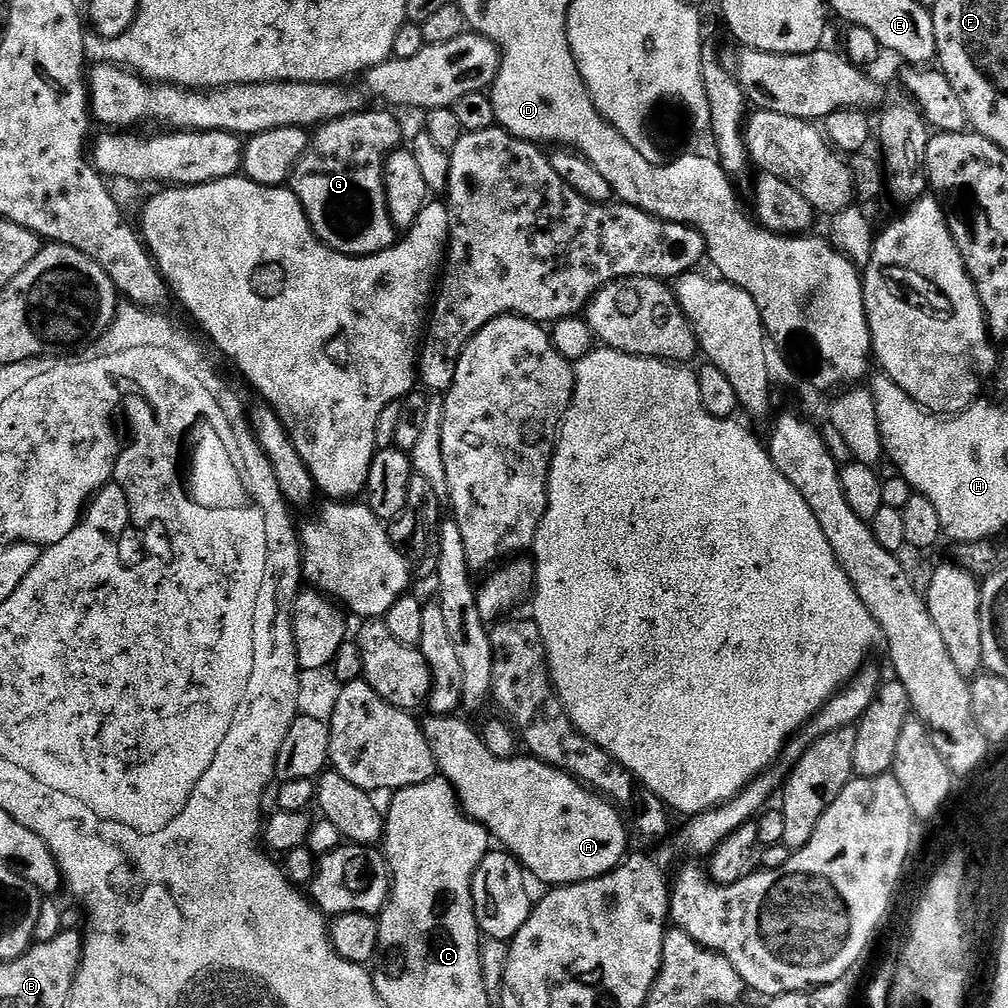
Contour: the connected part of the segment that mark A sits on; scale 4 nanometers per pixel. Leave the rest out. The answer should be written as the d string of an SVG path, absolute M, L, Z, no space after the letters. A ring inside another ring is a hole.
M429 715L427 719L422 724L424 735L428 737L428 745L432 747L439 775L452 783L460 807L483 828L488 829L489 837L496 839L497 836L504 843L501 845L533 877L536 875L542 883L548 884L544 886L577 884L605 876L607 872L620 867L629 851L630 828L621 809L615 804L593 792L591 788L579 784L570 774L537 760L531 754L517 754L511 760L494 758L494 754L486 750L483 735L477 729L475 732L466 721L456 720L455 715Z

